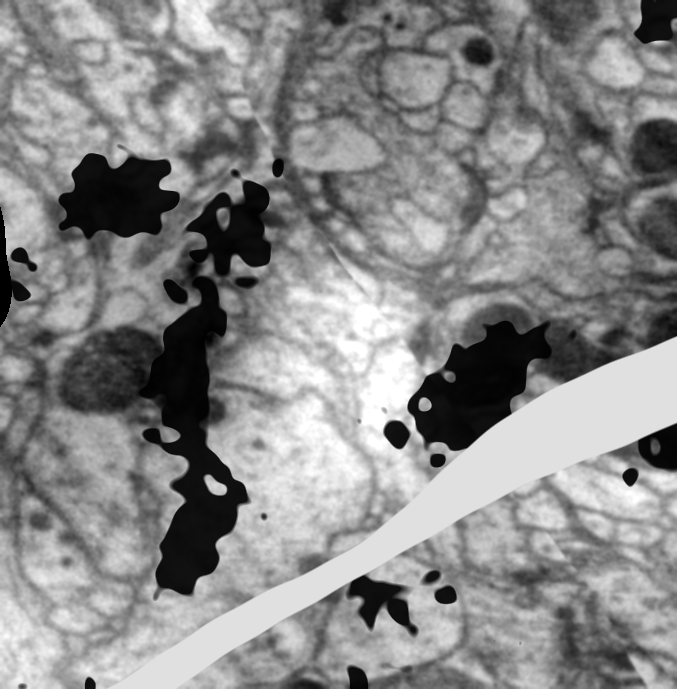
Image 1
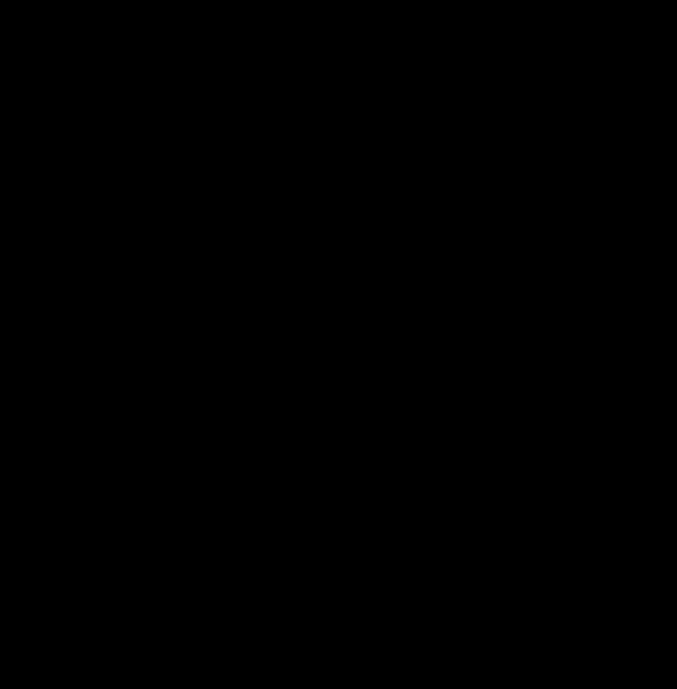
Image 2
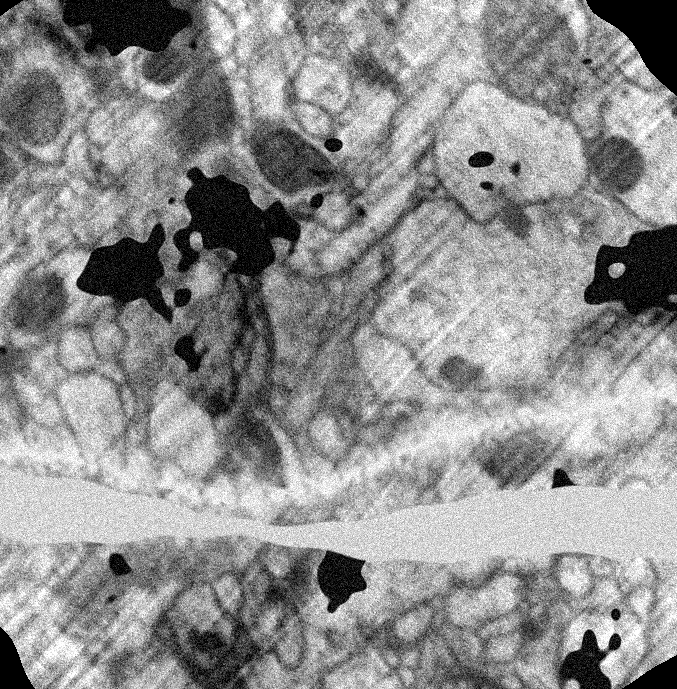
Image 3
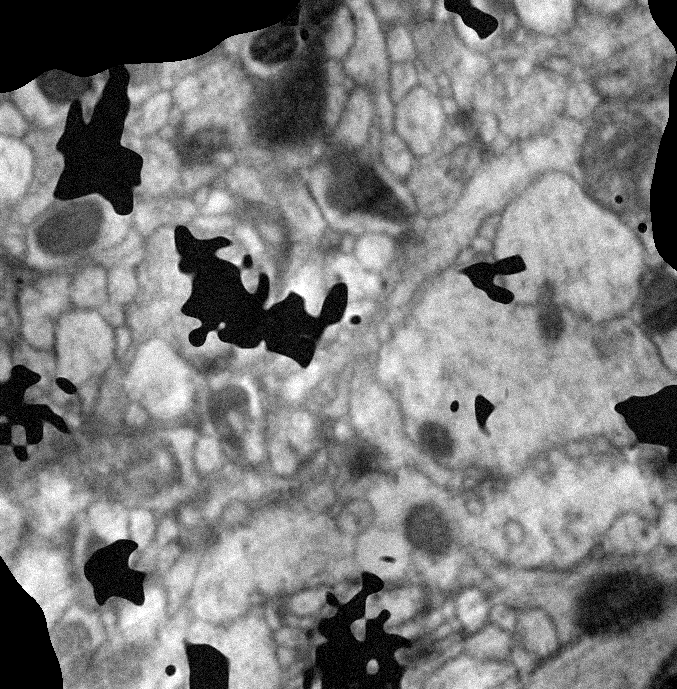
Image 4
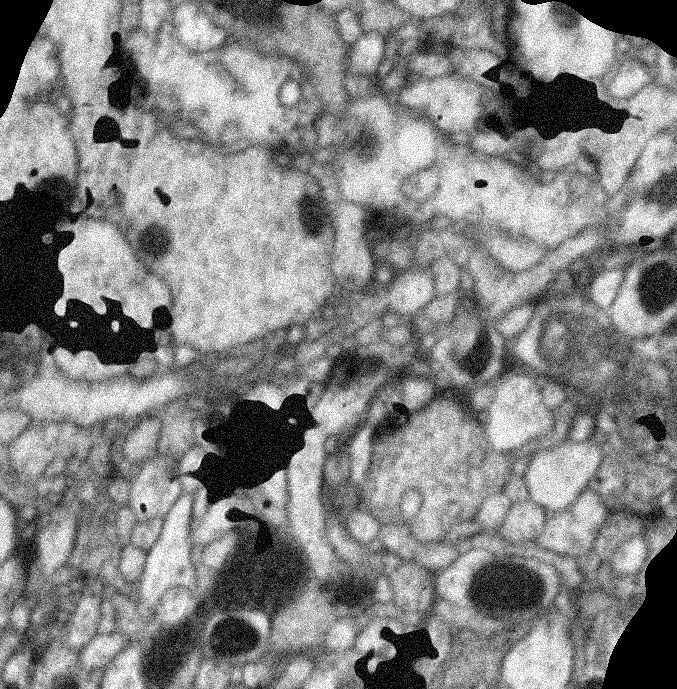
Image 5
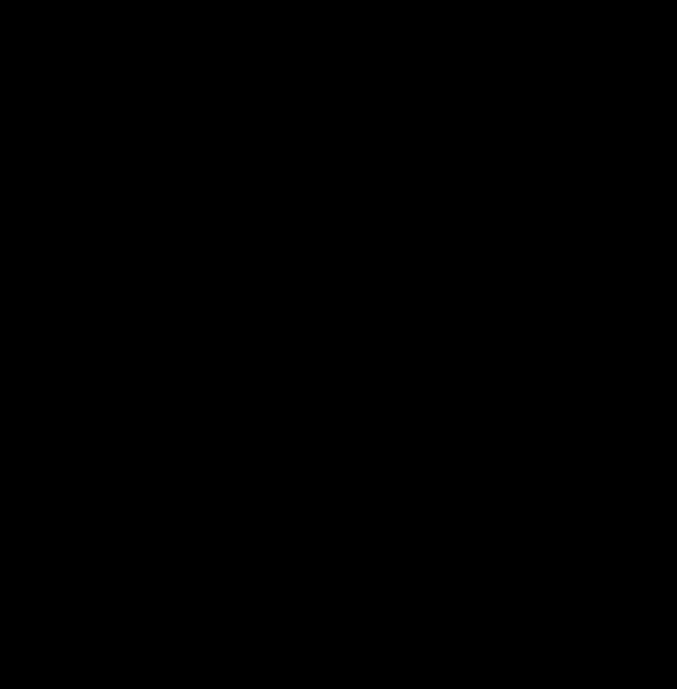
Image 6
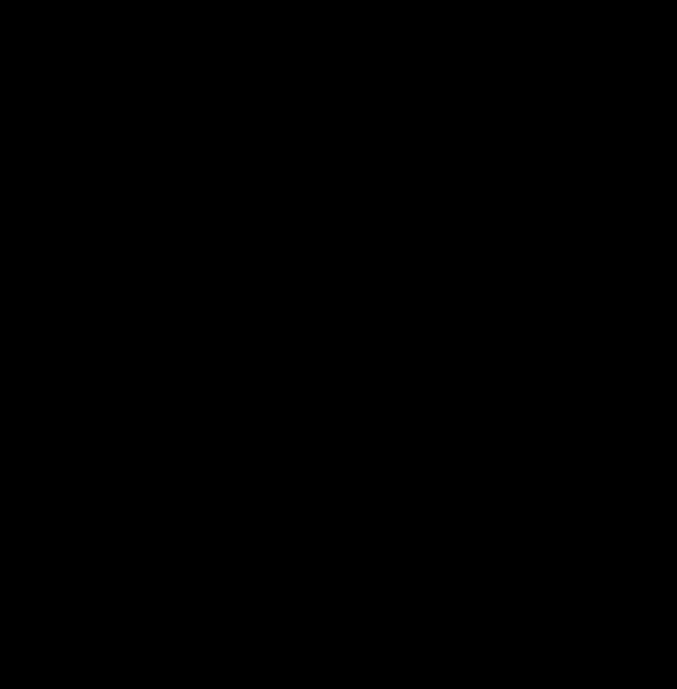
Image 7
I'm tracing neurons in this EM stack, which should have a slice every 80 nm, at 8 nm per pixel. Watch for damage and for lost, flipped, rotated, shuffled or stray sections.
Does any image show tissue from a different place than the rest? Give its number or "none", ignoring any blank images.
none

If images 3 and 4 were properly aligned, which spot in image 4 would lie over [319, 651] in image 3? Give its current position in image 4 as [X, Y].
[207, 604]

